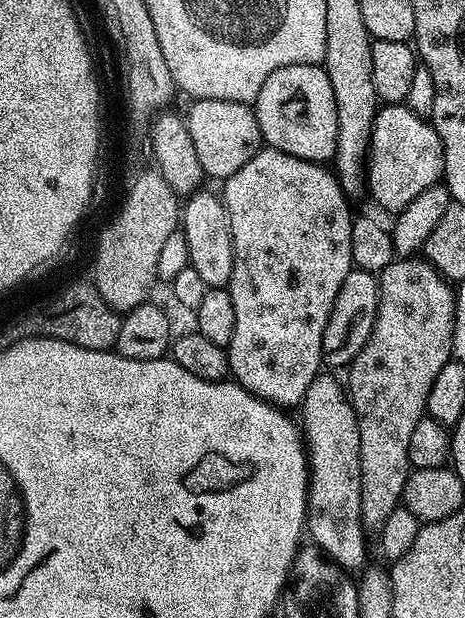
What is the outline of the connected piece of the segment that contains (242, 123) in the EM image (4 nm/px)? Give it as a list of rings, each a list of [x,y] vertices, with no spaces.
[[[193,99],[190,104],[185,124],[191,133],[191,142],[195,144],[199,165],[203,165],[210,180],[229,179],[231,173],[239,173],[239,169],[243,169],[243,165],[247,165],[247,161],[251,161],[251,157],[262,150],[257,112],[250,104],[218,99]]]

